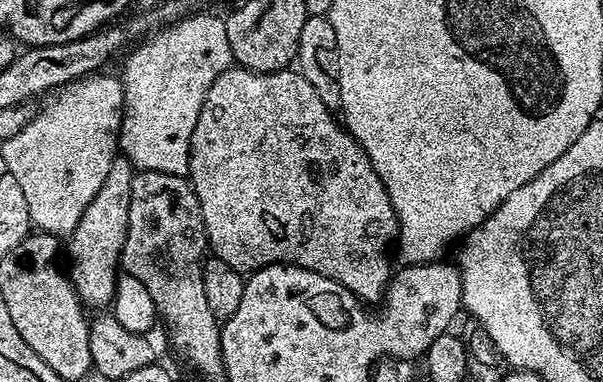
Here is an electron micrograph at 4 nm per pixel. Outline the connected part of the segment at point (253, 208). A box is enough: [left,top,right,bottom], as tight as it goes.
[187,65,399,305]

